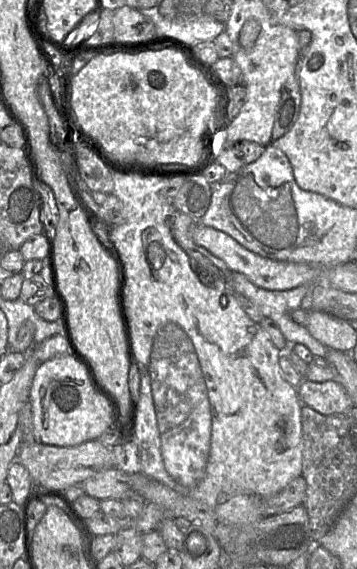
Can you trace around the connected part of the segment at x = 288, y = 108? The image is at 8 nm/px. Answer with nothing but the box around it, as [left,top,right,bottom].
[272,76,301,141]

